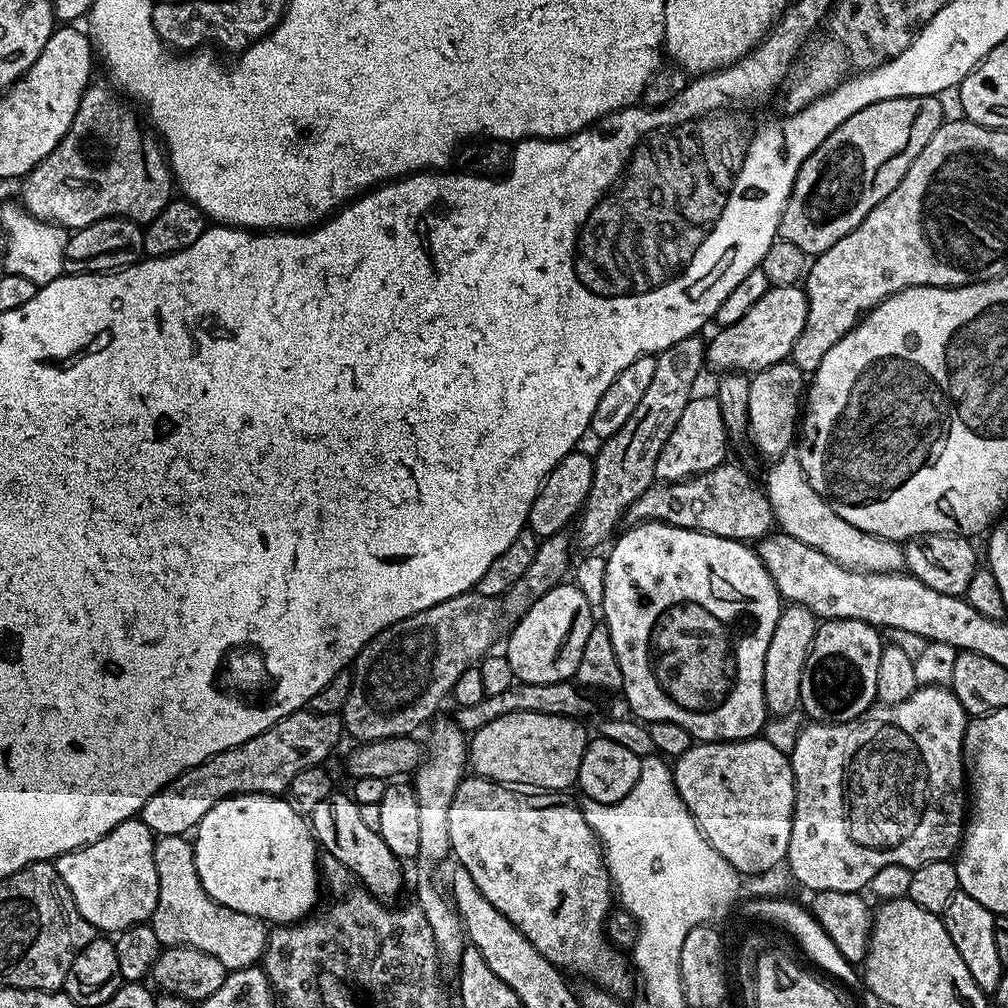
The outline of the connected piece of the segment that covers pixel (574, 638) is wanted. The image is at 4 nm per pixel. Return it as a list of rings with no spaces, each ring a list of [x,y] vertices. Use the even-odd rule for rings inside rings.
[[[561,582],[554,585],[530,610],[515,621],[512,633],[508,636],[506,655],[514,670],[517,681],[522,684],[530,682],[562,682],[572,680],[578,670],[578,662],[582,658],[582,650],[586,647],[586,638],[590,638],[590,630],[594,623],[594,608],[588,604],[585,594],[575,583]]]

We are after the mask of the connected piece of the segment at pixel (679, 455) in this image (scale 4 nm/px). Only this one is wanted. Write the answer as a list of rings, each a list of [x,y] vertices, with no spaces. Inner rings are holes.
[[[697,395],[688,403],[686,410],[682,410],[682,418],[674,426],[670,438],[662,446],[662,454],[658,454],[656,463],[657,481],[673,484],[679,480],[689,480],[703,472],[714,470],[719,464],[725,463],[730,437],[724,429],[724,419],[720,402],[715,395]]]

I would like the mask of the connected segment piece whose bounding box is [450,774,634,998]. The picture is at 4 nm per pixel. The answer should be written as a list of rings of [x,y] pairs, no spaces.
[[[469,775],[461,780],[458,790],[454,790],[454,802],[450,802],[450,846],[451,855],[467,870],[470,878],[474,878],[474,886],[478,886],[482,898],[486,898],[486,902],[490,902],[490,906],[501,912],[515,928],[522,930],[530,946],[534,946],[534,950],[538,950],[542,958],[546,958],[555,968],[565,973],[577,972],[580,976],[589,976],[593,985],[604,988],[614,996],[627,998],[631,994],[634,976],[630,971],[629,961],[623,951],[609,944],[608,933],[604,931],[604,923],[614,908],[612,879],[609,878],[608,868],[604,864],[600,842],[592,833],[591,826],[584,821],[584,812],[575,799],[572,801],[568,794],[560,790],[517,790],[506,784],[498,784],[495,780],[486,780],[483,776]]]

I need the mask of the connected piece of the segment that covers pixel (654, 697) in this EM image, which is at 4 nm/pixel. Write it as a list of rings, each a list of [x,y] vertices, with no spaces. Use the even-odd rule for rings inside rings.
[[[657,520],[633,523],[624,533],[611,541],[606,552],[605,588],[599,607],[604,610],[602,623],[608,627],[610,642],[614,642],[614,654],[618,654],[618,666],[622,670],[624,686],[622,696],[632,707],[631,715],[640,722],[672,719],[678,722],[696,742],[723,742],[726,740],[750,740],[761,735],[770,713],[762,690],[762,666],[766,662],[766,646],[770,646],[770,634],[778,626],[782,601],[766,566],[760,560],[759,551],[742,540],[731,540],[698,530],[686,530],[663,524]],[[668,700],[676,700],[672,712],[668,712]]]

